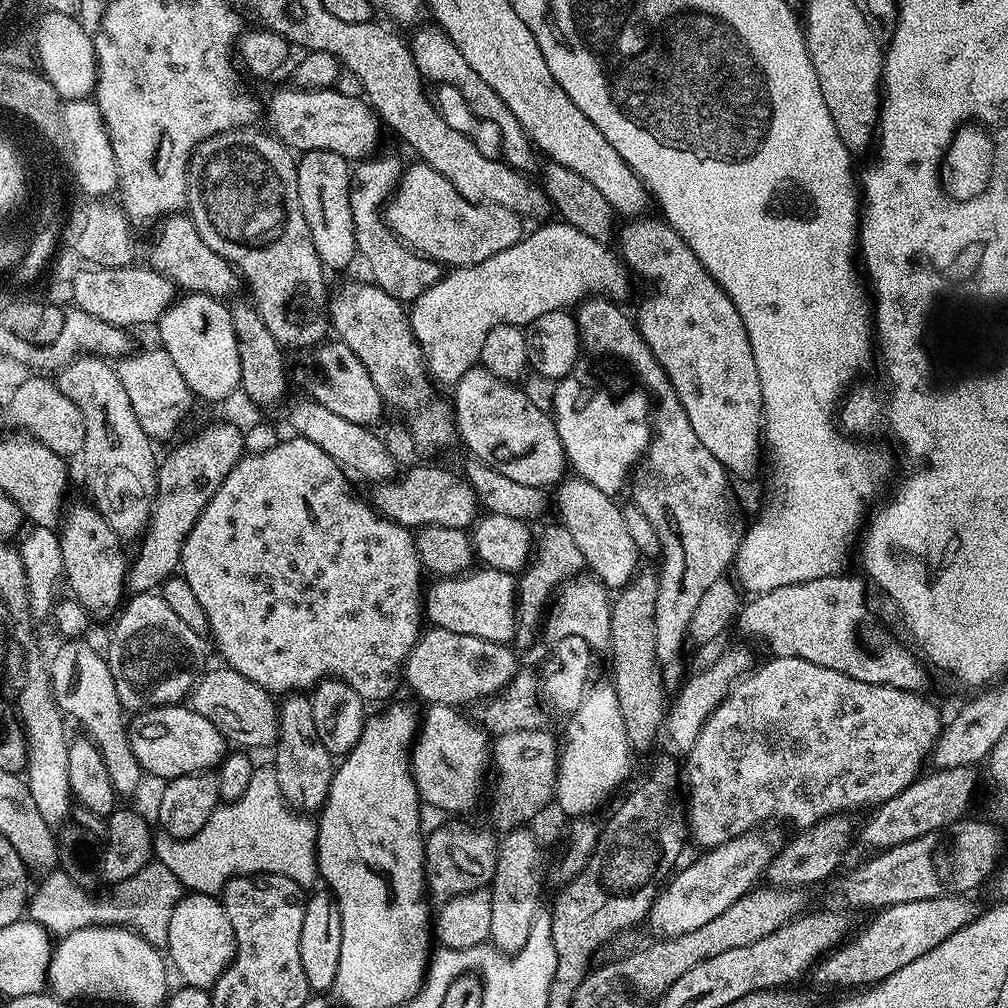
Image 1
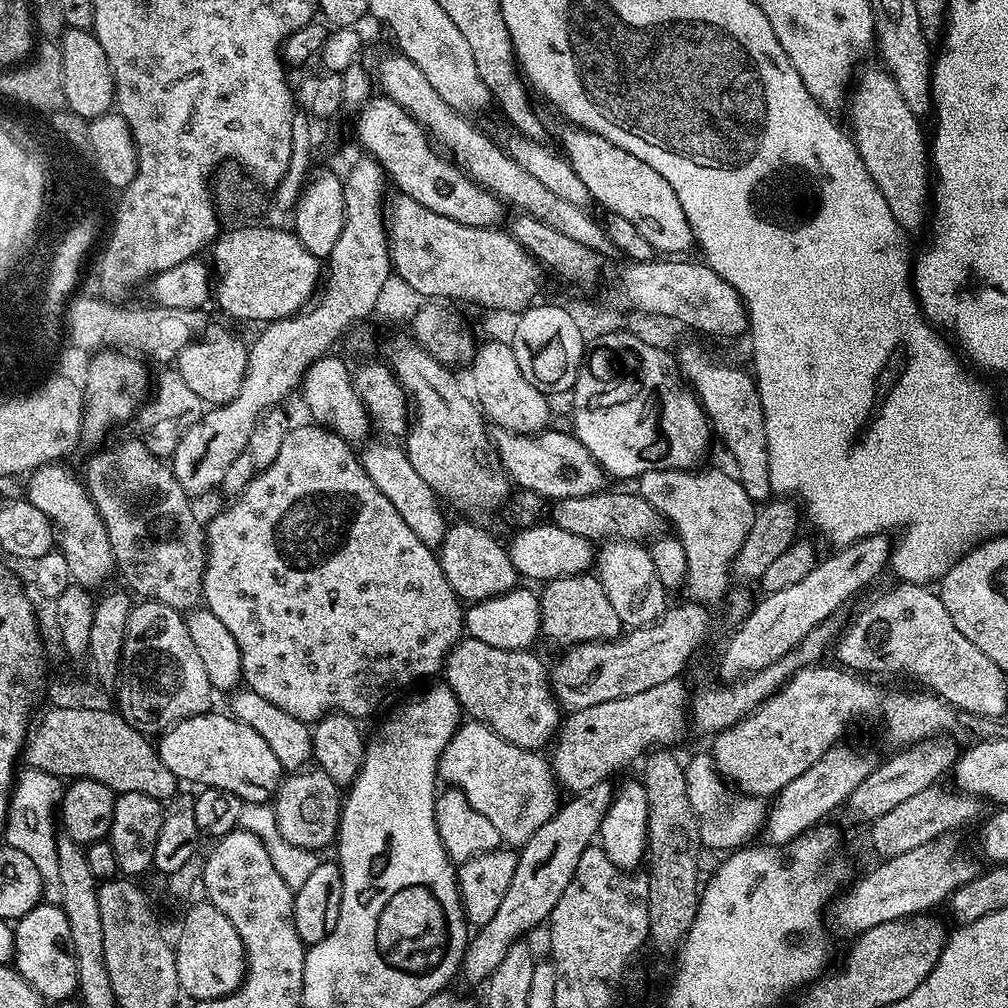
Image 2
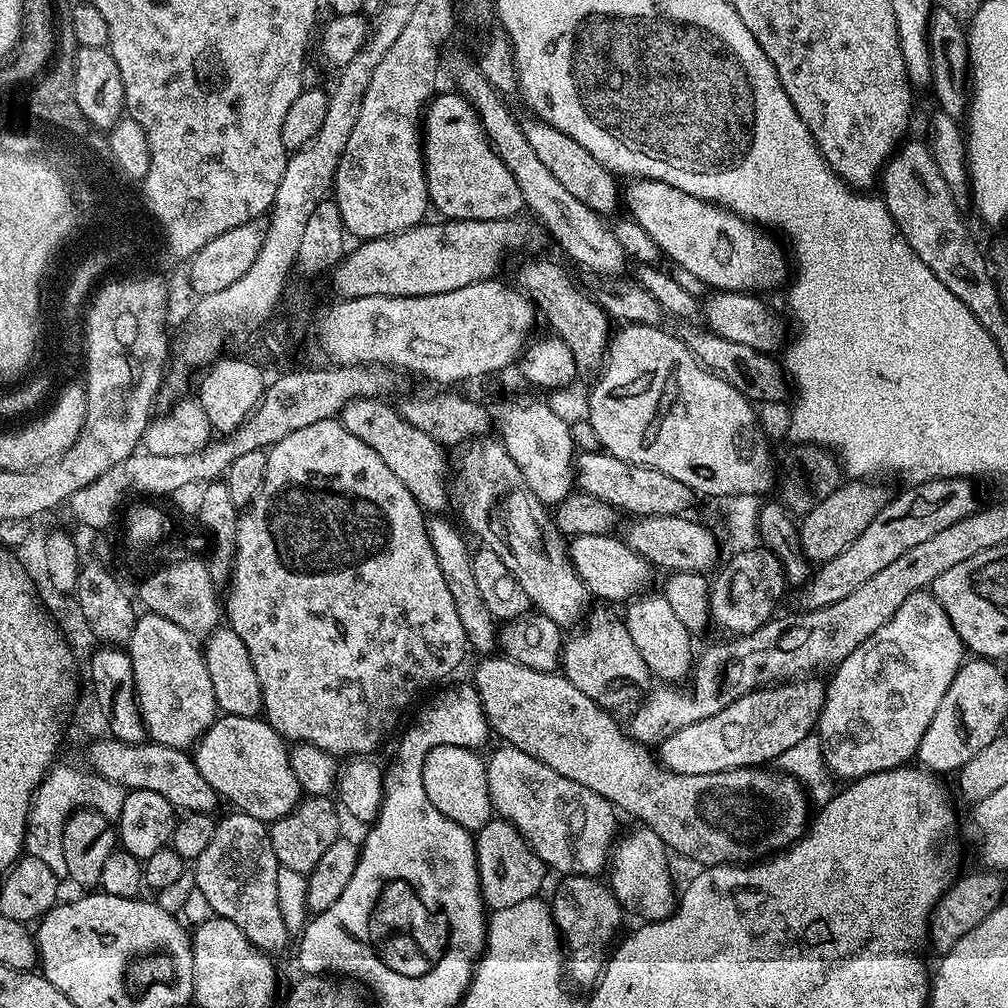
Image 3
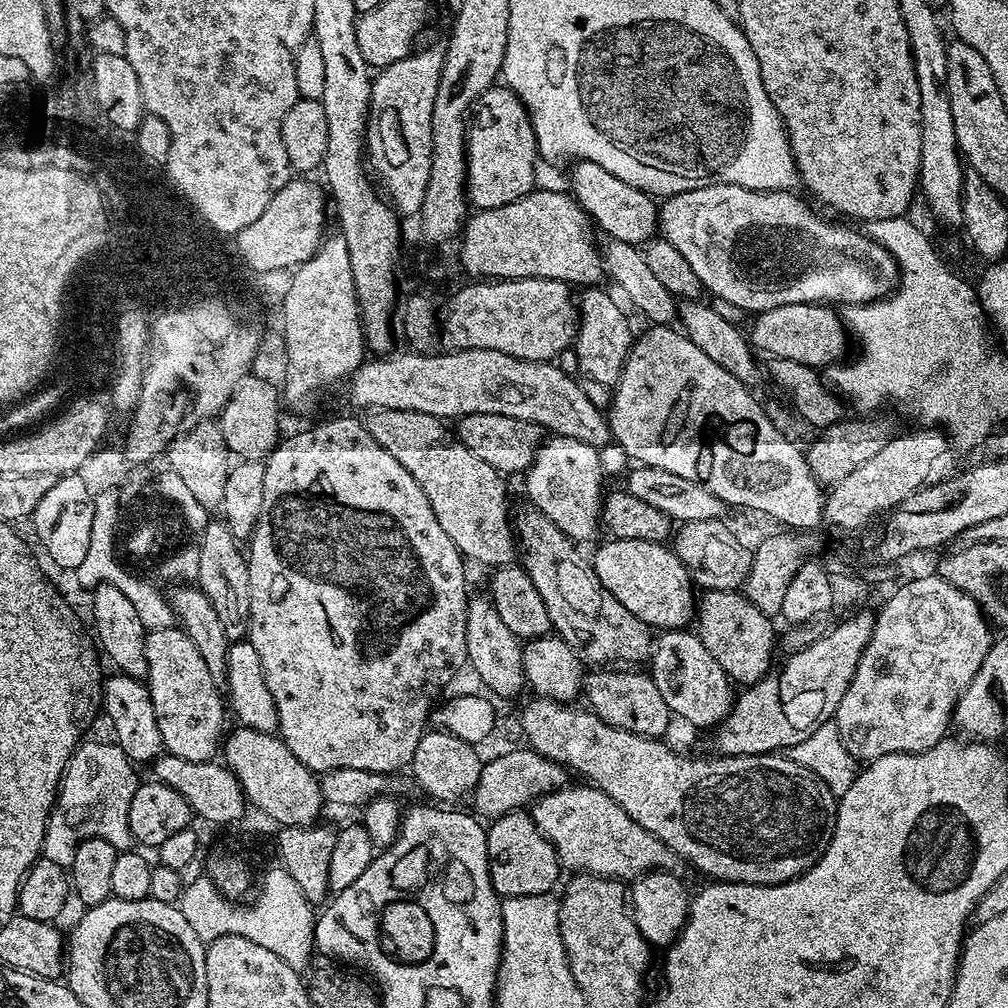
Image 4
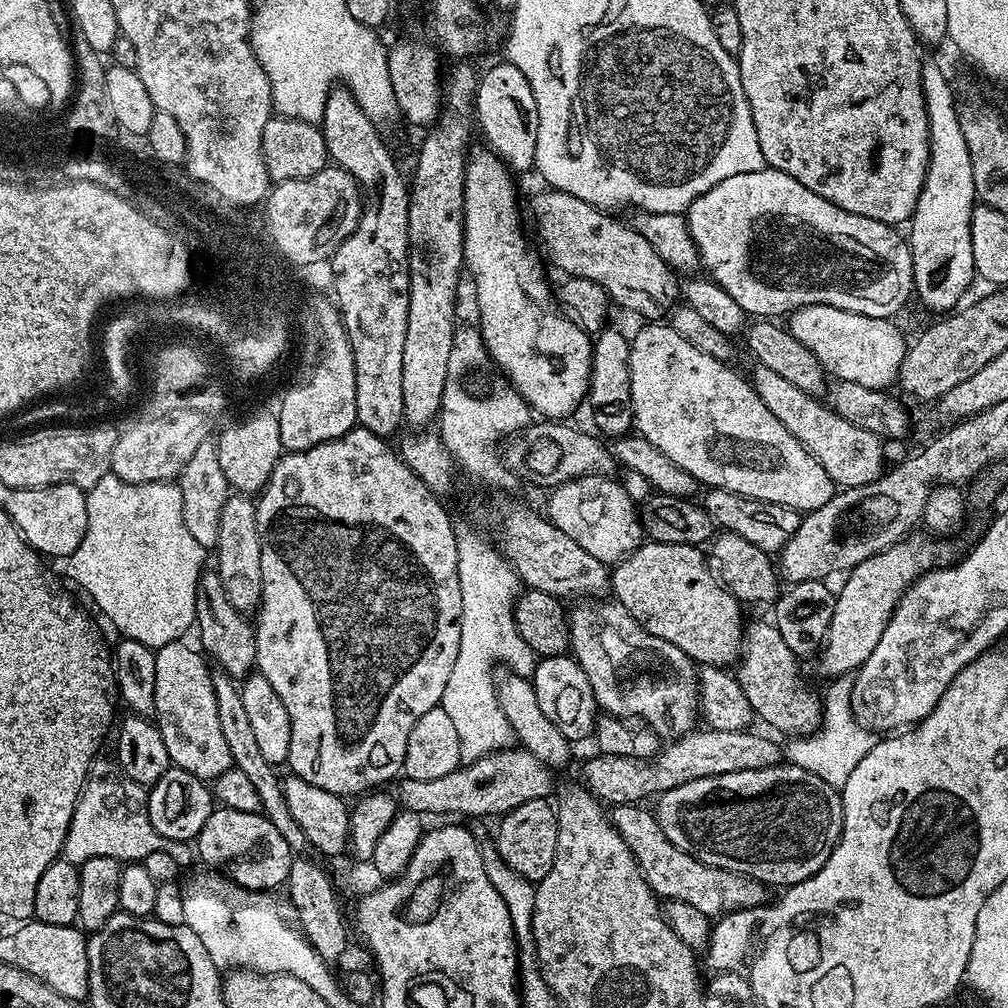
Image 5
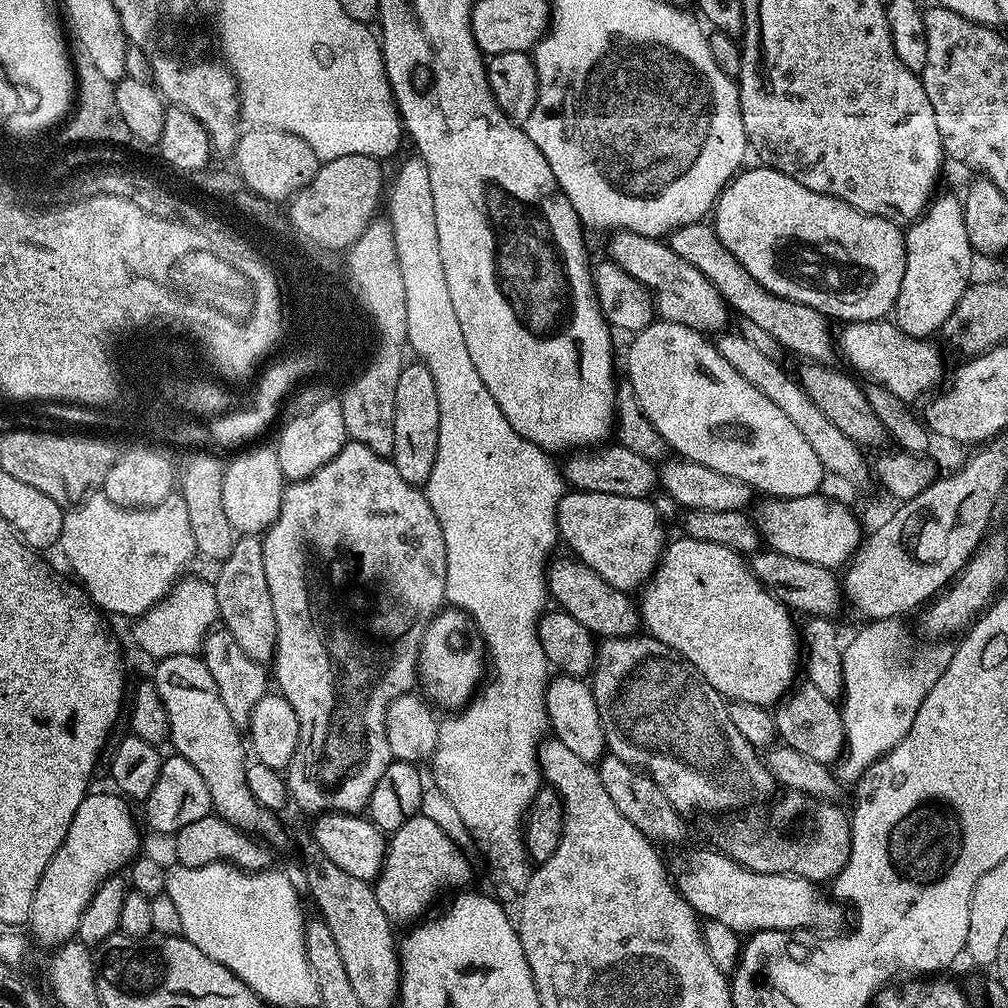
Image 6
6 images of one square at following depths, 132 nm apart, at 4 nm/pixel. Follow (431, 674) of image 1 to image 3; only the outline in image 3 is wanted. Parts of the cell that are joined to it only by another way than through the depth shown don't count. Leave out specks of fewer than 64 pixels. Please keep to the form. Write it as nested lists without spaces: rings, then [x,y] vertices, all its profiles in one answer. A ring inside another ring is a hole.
[[[488,654],[481,660],[484,661],[474,668],[474,683],[489,729],[495,735],[497,732],[505,745],[530,754],[530,758],[538,758],[550,770],[558,770],[562,778],[594,790],[594,794],[609,800],[621,813],[629,812],[636,819],[633,821],[654,830],[665,848],[673,853],[681,852],[697,860],[700,866],[756,862],[790,847],[809,827],[810,797],[804,785],[793,776],[779,770],[771,772],[768,766],[735,768],[714,774],[674,774],[653,753],[651,756],[645,745],[633,740],[625,729],[623,732],[612,721],[611,711],[599,708],[559,671],[530,670],[530,666],[522,666],[503,654]]]

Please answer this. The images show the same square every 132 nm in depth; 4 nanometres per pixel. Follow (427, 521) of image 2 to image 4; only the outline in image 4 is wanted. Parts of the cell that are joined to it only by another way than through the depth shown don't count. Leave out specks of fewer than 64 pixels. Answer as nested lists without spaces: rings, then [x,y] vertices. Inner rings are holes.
[[[473,599],[468,605],[466,650],[468,651],[467,663],[478,674],[481,685],[485,689],[489,688],[487,691],[493,697],[501,696],[502,699],[508,700],[511,696],[518,695],[520,691],[525,691],[522,642],[517,636],[510,634],[509,628],[502,623],[502,618],[498,618],[496,607],[491,599]]]

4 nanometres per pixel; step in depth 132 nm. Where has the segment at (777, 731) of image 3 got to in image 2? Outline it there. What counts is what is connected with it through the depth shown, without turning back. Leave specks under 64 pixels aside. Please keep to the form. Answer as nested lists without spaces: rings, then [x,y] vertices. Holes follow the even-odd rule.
[[[608,780],[590,786],[590,790],[582,790],[569,795],[561,803],[550,819],[543,826],[538,826],[534,834],[519,849],[514,866],[514,878],[506,890],[506,898],[502,898],[502,906],[490,918],[488,924],[469,939],[468,949],[464,951],[462,976],[470,983],[487,981],[488,977],[506,958],[509,946],[521,939],[531,928],[545,923],[552,915],[554,906],[558,906],[558,898],[562,898],[562,890],[570,886],[570,878],[574,870],[578,870],[578,858],[582,858],[582,850],[586,850],[597,839],[602,818],[606,810],[610,810],[614,788]]]

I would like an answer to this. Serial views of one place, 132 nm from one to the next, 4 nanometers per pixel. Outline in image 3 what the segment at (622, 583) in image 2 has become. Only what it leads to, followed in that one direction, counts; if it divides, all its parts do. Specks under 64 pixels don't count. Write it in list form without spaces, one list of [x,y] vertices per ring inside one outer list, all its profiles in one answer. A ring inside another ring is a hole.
[[[641,594],[627,605],[628,613],[622,619],[630,630],[630,638],[634,638],[634,646],[638,646],[638,654],[642,654],[642,662],[646,662],[649,673],[660,682],[684,682],[689,679],[694,667],[694,651],[692,652],[693,633],[682,626],[682,622],[670,610],[670,602],[666,602],[663,594],[648,596]]]

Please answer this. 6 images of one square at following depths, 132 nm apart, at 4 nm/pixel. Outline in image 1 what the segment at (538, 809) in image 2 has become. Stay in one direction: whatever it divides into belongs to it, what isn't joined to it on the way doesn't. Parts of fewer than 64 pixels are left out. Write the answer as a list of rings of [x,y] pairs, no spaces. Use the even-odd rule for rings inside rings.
[[[430,704],[423,709],[418,724],[416,739],[410,749],[410,767],[412,781],[416,783],[416,793],[421,801],[432,808],[441,808],[444,812],[468,812],[480,800],[480,791],[484,788],[484,775],[490,772],[490,736],[479,724],[464,716],[450,704]]]

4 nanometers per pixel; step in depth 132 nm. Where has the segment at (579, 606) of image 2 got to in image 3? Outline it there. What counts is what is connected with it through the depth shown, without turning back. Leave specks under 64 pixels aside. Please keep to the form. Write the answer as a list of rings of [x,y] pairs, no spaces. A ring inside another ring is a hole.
[[[596,606],[587,613],[582,626],[575,629],[572,637],[562,644],[562,674],[586,698],[590,698],[599,708],[617,710],[631,709],[649,691],[650,673],[646,662],[642,662],[642,654],[638,654],[638,646],[634,646],[634,638],[630,638],[630,630],[619,615],[607,612],[607,607]]]

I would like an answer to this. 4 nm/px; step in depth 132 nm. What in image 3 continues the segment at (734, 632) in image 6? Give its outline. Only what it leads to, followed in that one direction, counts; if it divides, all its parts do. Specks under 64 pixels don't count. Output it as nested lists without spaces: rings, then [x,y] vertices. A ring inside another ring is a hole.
[[[586,534],[577,536],[570,544],[570,557],[577,575],[597,601],[624,600],[631,601],[641,595],[652,580],[653,565],[644,560],[619,535]]]

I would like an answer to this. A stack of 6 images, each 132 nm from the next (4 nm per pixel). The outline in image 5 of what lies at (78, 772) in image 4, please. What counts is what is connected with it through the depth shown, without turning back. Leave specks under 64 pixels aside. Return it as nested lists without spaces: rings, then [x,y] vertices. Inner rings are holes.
[[[97,763],[88,774],[74,810],[62,853],[77,866],[90,858],[114,858],[121,862],[143,862],[146,854],[165,852],[176,856],[177,841],[162,838],[150,822],[145,785],[126,778],[115,763]]]

